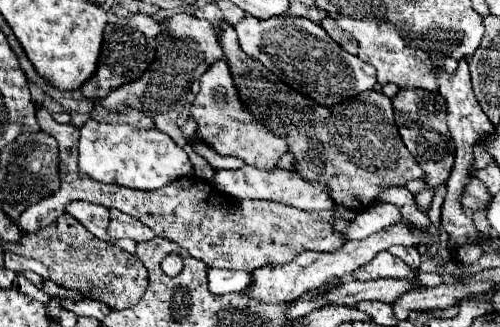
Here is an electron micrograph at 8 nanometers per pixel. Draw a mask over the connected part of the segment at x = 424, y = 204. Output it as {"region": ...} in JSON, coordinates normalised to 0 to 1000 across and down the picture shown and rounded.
{"region":[[[868,578],[860,581],[838,581],[834,593],[830,593],[830,618],[838,624],[838,636],[842,642],[858,642],[862,636],[862,612],[866,612],[866,593],[870,593]]]}

